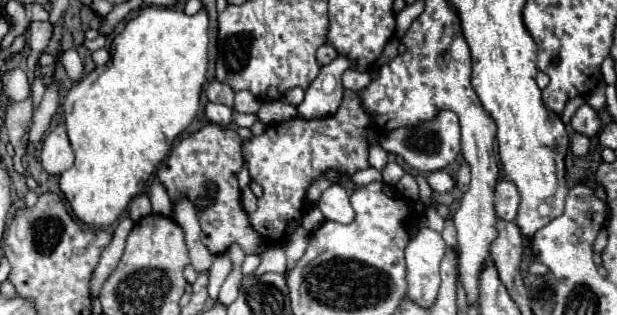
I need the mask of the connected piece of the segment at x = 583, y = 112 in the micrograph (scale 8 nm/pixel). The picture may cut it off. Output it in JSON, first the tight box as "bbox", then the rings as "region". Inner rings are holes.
{"bbox":[572,104,600,136],"region":[[[582,104],[572,116],[572,128],[580,134],[594,136],[600,130],[600,118],[588,104]]]}

